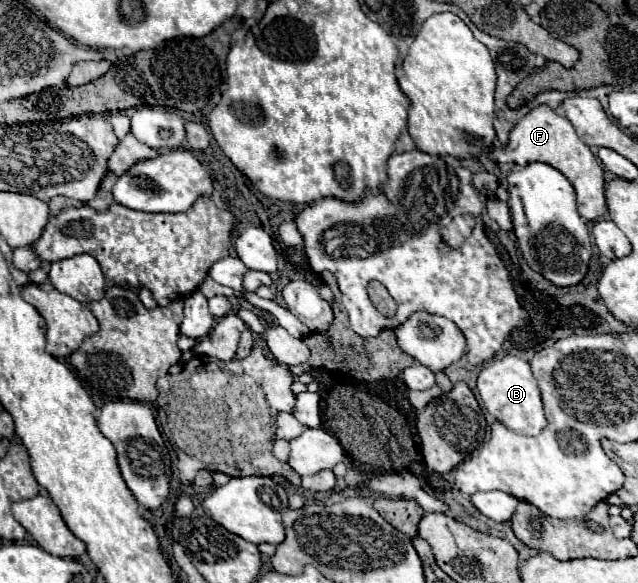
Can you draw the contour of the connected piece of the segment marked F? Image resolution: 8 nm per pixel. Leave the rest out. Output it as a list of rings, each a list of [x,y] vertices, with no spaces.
[[[539,105],[539,107],[531,109],[525,117],[521,117],[519,123],[511,131],[509,147],[503,147],[501,151],[493,149],[489,153],[489,157],[497,163],[513,161],[521,167],[529,165],[529,163],[535,163],[535,161],[547,163],[547,165],[555,167],[557,171],[561,171],[569,179],[569,183],[575,187],[577,209],[579,209],[581,217],[585,217],[589,221],[595,221],[595,219],[599,219],[607,213],[603,167],[599,165],[595,155],[589,151],[589,147],[577,137],[573,125],[565,117],[557,115],[547,105]]]

